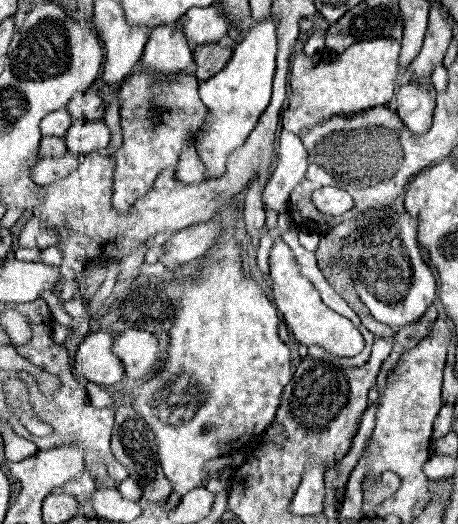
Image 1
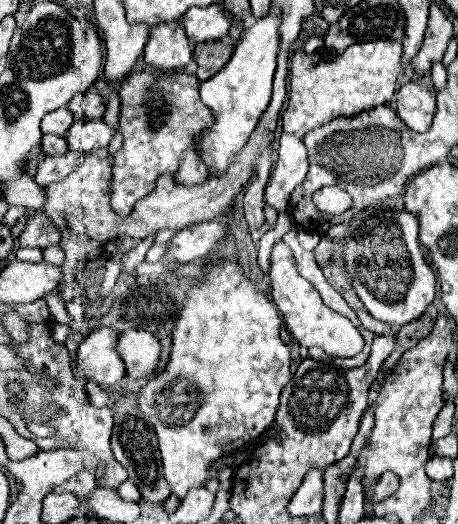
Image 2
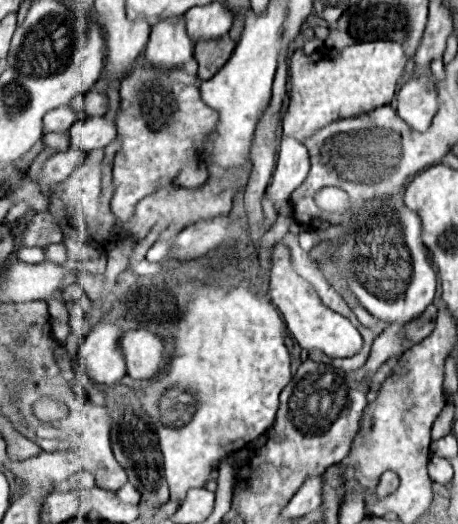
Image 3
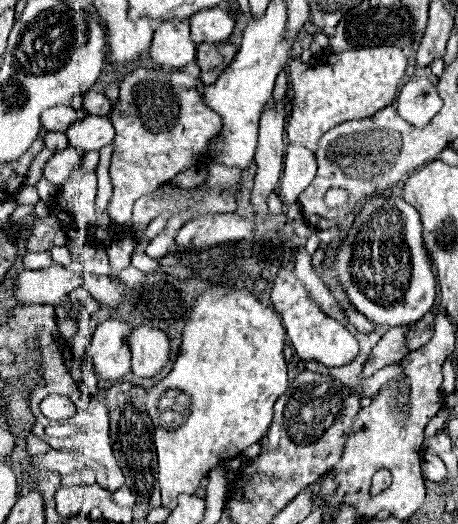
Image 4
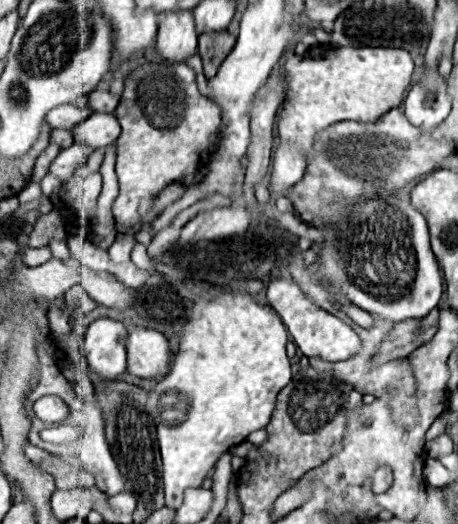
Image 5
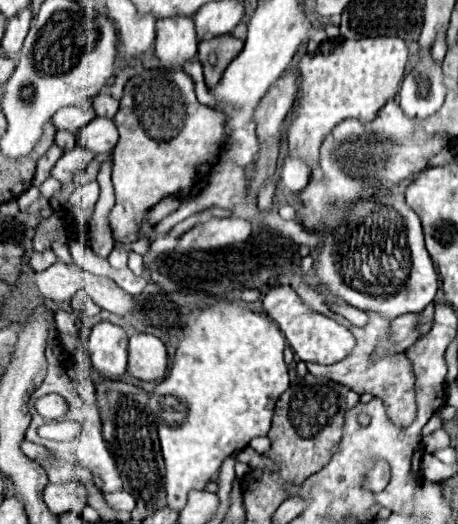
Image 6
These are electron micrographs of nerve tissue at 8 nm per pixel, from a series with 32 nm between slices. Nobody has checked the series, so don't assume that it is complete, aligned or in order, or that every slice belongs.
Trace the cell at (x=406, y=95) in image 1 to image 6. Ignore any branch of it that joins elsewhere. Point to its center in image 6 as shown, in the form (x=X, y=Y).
(x=423, y=92)

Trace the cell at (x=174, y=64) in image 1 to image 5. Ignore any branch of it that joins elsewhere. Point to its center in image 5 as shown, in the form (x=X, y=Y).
(x=178, y=35)

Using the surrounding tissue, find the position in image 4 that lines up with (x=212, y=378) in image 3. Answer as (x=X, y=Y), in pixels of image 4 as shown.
(x=210, y=379)

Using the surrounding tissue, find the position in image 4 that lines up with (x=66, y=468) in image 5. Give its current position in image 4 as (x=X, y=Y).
(x=70, y=464)

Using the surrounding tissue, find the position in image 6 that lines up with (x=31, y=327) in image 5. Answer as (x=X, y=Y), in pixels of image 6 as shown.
(x=40, y=329)

